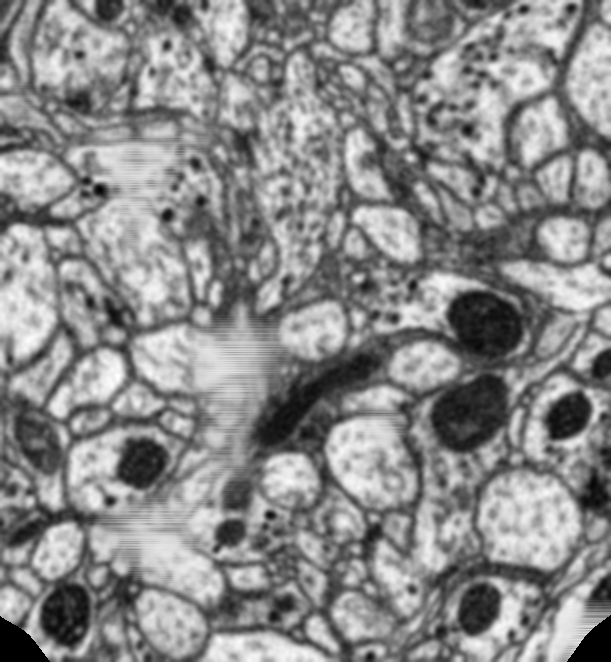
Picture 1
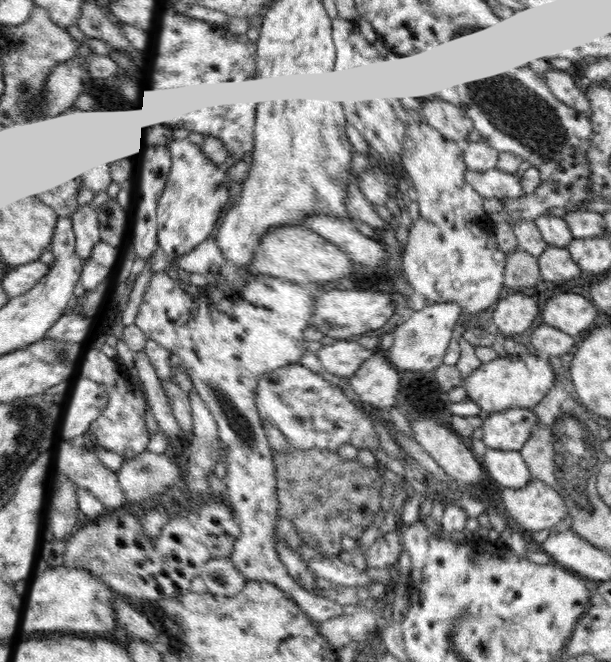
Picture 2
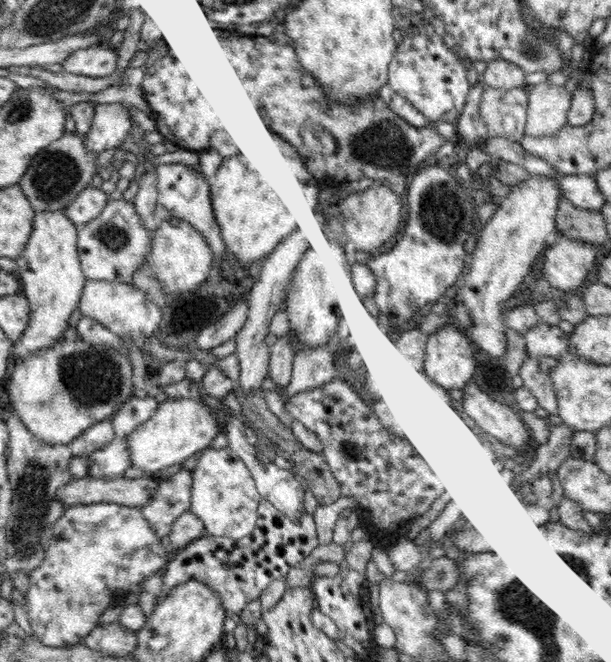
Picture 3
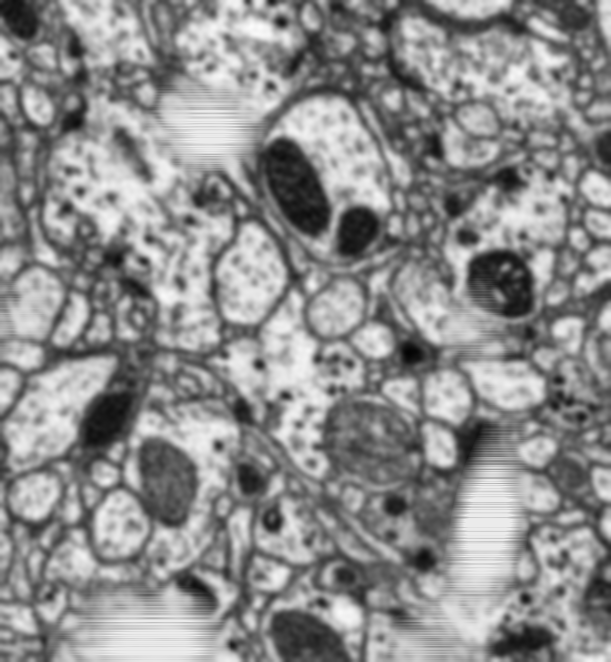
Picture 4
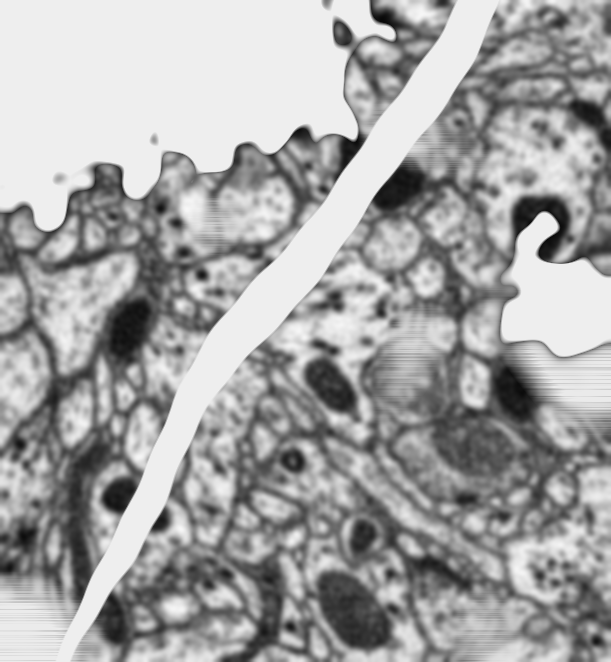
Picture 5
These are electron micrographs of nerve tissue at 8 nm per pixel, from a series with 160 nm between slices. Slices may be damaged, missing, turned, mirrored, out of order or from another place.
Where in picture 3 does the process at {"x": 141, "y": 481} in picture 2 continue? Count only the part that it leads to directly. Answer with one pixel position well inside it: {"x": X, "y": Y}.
{"x": 187, "y": 528}

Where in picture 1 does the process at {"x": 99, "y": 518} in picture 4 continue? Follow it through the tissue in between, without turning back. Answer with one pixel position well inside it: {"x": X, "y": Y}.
{"x": 189, "y": 361}

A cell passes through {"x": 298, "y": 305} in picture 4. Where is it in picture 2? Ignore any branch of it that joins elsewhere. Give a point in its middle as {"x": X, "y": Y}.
{"x": 217, "y": 343}

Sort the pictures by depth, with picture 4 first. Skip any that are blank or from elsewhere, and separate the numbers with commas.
4, 5, 2, 3, 1

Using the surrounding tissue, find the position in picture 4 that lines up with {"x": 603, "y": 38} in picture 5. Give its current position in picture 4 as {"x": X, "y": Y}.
{"x": 548, "y": 109}

